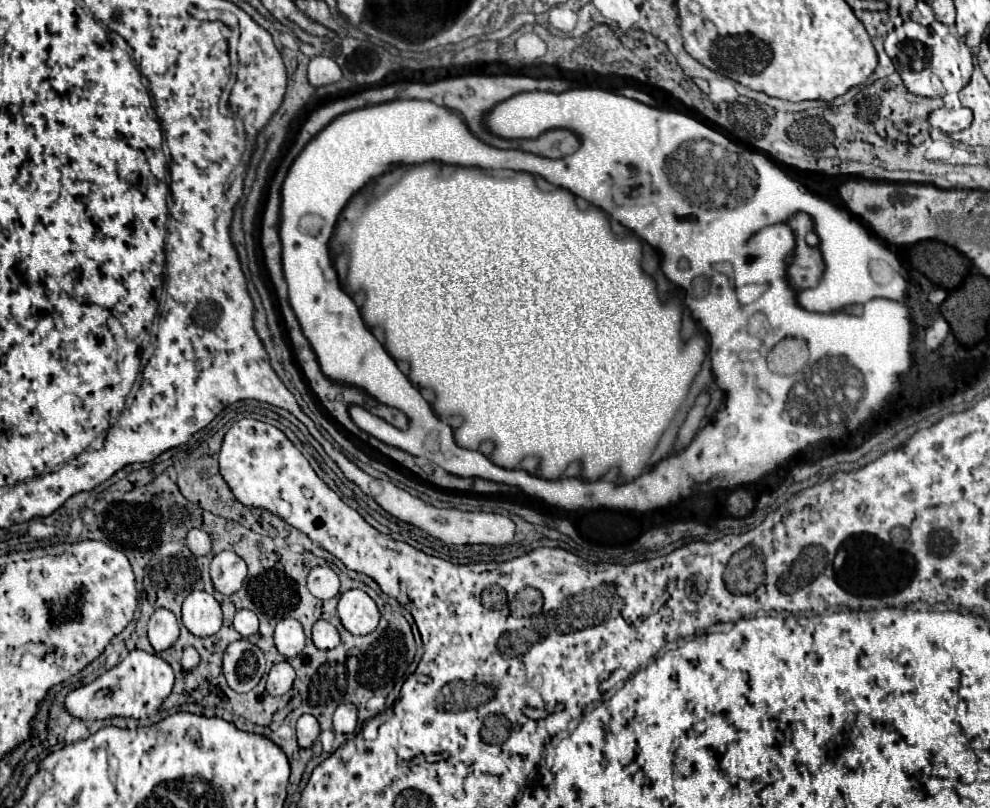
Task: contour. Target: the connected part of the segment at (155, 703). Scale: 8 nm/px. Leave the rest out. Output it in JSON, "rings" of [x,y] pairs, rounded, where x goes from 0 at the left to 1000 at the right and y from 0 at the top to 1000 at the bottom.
{"rings":[[[142,803],[132,806],[118,825],[98,838],[94,845],[72,855],[66,865],[66,877],[86,892],[110,890],[110,887],[132,887],[146,890],[155,885],[163,870],[173,860],[175,853],[175,828],[159,811],[151,811]]]}

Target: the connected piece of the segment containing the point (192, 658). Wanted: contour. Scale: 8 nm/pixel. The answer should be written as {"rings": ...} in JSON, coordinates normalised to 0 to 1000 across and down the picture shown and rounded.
{"rings":[[[189,801],[189,803],[185,806],[183,823],[185,823],[185,828],[187,828],[187,830],[191,830],[191,828],[199,825],[199,823],[201,823],[201,808],[199,808],[195,801]]]}

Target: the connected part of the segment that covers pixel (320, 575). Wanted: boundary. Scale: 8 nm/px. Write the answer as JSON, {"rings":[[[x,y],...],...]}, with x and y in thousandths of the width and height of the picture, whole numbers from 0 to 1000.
{"rings":[[[324,699],[312,709],[310,726],[320,741],[330,744],[342,734],[342,714],[338,712],[338,707],[334,707],[332,699]]]}

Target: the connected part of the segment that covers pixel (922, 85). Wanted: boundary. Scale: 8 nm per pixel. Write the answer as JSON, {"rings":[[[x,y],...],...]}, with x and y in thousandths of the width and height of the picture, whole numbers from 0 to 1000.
{"rings":[[[916,26],[908,36],[902,36],[894,51],[894,63],[904,78],[914,108],[928,120],[953,120],[957,115],[969,115],[981,98],[983,68],[979,58],[961,38],[959,31],[942,26],[932,33]]]}

